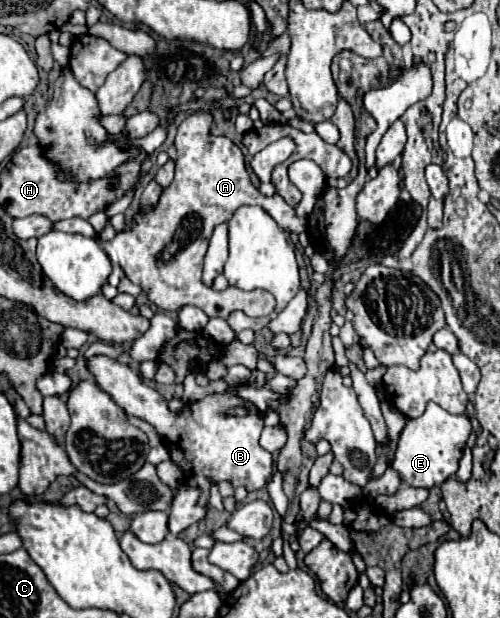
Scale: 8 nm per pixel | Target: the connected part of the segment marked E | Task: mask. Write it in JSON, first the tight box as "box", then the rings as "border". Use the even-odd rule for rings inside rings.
{"box":[392,402,472,488],"border":[[[428,402],[426,412],[422,416],[406,420],[406,426],[400,432],[392,468],[400,472],[406,484],[432,488],[456,474],[458,462],[462,458],[470,434],[472,434],[472,424],[468,416],[450,414],[444,408],[440,408],[436,402]]]}

